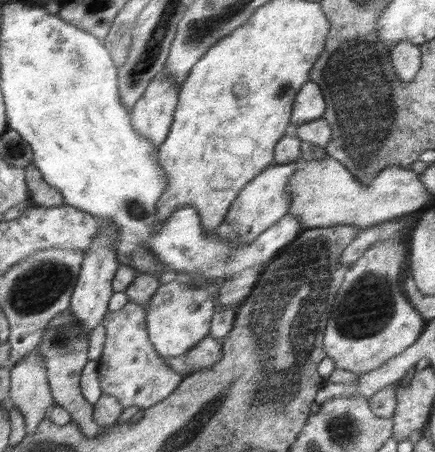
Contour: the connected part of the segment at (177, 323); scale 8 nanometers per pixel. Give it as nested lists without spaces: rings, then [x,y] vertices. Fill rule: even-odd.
[[[185,274],[178,275],[175,280],[164,284],[156,291],[156,295],[147,303],[147,331],[155,350],[168,359],[189,352],[191,347],[210,335],[211,319],[216,310],[217,287],[204,285],[194,287]]]

